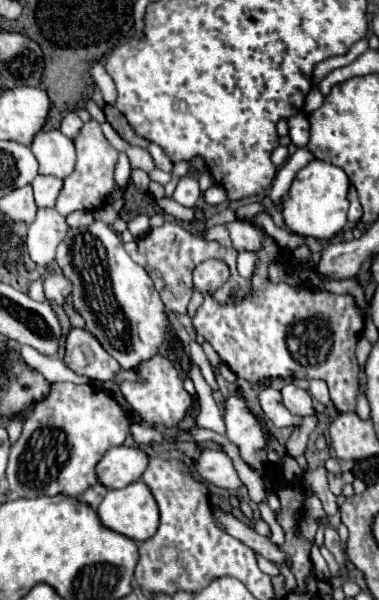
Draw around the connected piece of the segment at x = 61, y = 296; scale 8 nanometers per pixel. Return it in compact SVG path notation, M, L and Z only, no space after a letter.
M56 273L44 281L44 293L46 293L48 301L62 305L64 299L72 293L72 283L62 273Z

